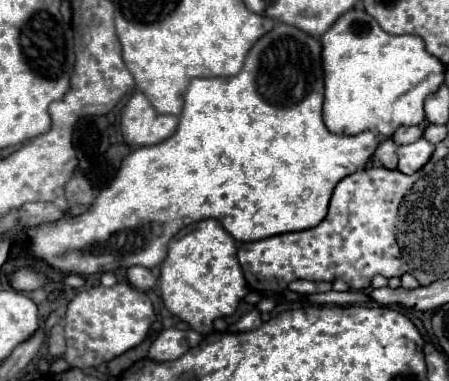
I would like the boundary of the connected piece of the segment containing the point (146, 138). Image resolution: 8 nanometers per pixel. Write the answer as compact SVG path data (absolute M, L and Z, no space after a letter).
M136 91L122 109L122 135L130 147L162 143L174 133L176 125L176 115L158 113L140 91Z

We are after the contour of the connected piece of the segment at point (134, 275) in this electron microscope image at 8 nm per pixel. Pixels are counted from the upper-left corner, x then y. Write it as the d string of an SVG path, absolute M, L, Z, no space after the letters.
M138 265L136 267L130 267L128 273L126 273L126 277L128 277L130 285L134 285L140 291L152 289L154 283L156 283L156 277L152 275L152 271L146 269L146 267L138 267Z

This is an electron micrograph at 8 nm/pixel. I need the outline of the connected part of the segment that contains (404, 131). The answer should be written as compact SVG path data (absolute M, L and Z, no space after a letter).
M400 127L394 135L392 135L392 139L394 139L394 143L396 145L404 145L404 143L414 143L414 141L418 141L420 137L424 135L424 129L422 127Z

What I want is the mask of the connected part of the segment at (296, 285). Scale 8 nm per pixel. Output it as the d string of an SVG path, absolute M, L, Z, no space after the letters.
M292 281L288 285L290 291L300 293L300 295L308 295L308 293L324 293L332 289L332 283L318 283L318 281Z

